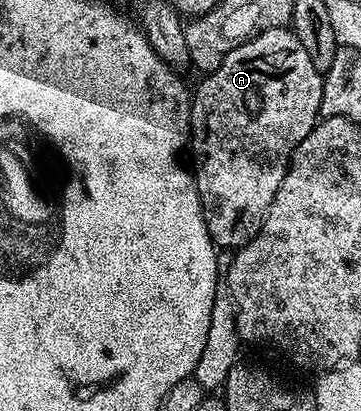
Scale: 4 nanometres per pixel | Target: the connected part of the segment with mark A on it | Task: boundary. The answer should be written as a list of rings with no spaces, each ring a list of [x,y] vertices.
[[[276,27],[231,49],[221,64],[202,79],[205,80],[198,85],[197,91],[195,87],[191,95],[189,129],[191,147],[193,143],[192,170],[203,217],[207,221],[207,233],[218,249],[246,247],[261,232],[271,201],[275,201],[275,193],[279,193],[279,185],[289,168],[293,150],[319,122],[323,75],[315,69],[315,65],[311,65],[307,49],[299,45],[292,30]]]

